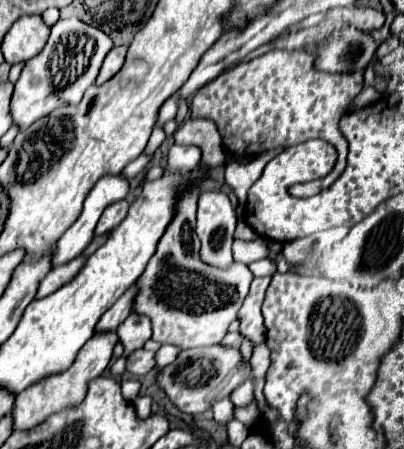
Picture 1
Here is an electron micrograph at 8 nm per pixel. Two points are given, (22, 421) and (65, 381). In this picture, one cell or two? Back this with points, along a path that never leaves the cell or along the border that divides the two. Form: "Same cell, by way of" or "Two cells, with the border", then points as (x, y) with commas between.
Same cell, by way of (26, 421), (41, 413)

